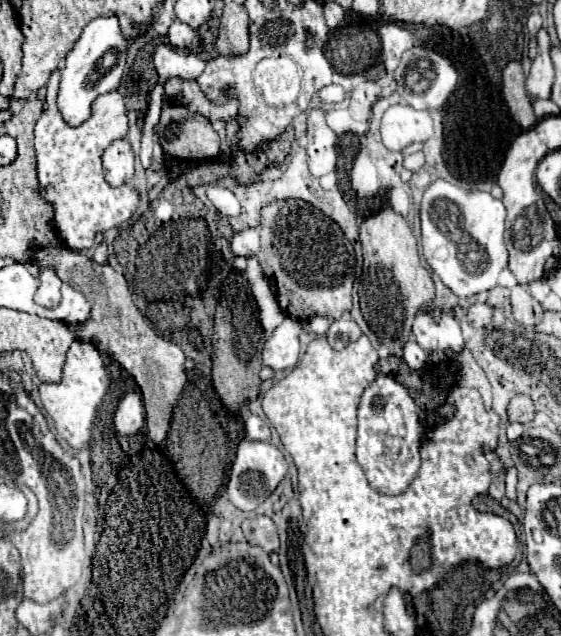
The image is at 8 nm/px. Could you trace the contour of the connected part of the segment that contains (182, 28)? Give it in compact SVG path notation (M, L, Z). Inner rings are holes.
M175 21L167 33L167 41L175 49L189 49L193 43L193 37L195 37L195 31L181 21Z

